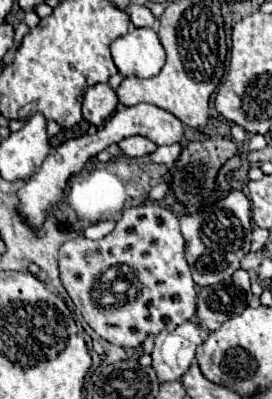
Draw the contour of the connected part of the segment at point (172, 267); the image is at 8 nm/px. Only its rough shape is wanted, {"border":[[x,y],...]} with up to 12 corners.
{"border":[[126,209],[60,247],[102,339],[136,349],[196,313],[178,217]]}

